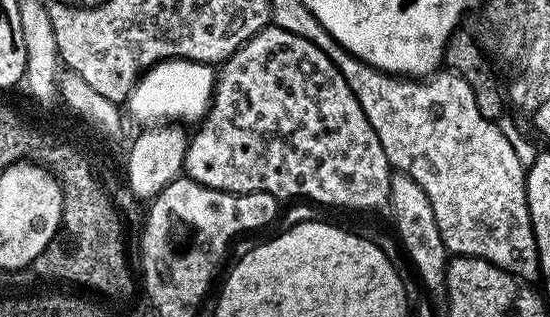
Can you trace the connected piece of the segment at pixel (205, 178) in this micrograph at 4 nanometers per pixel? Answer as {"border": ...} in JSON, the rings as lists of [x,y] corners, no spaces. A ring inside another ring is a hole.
{"border":[[[268,25],[262,31],[258,31],[248,43],[234,51],[227,62],[218,68],[215,91],[211,94],[211,105],[194,131],[195,136],[192,134],[187,140],[183,169],[186,178],[197,181],[209,189],[238,195],[260,191],[274,195],[280,201],[304,195],[315,203],[324,203],[327,207],[348,207],[351,211],[375,211],[378,207],[381,209],[387,207],[393,168],[385,157],[385,149],[381,149],[381,141],[377,141],[377,133],[373,133],[373,125],[369,125],[365,113],[361,113],[361,105],[357,105],[353,89],[349,89],[345,77],[335,68],[333,61],[329,61],[329,57],[325,57],[325,53],[321,53],[317,45],[305,41],[305,37],[297,37],[297,33],[289,33],[280,27]]]}

